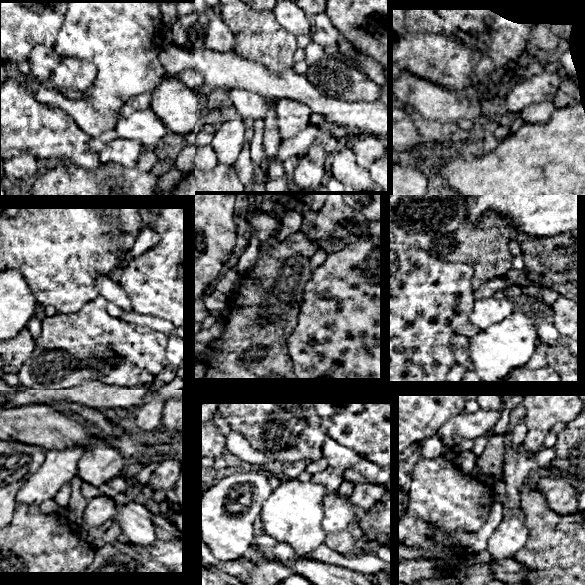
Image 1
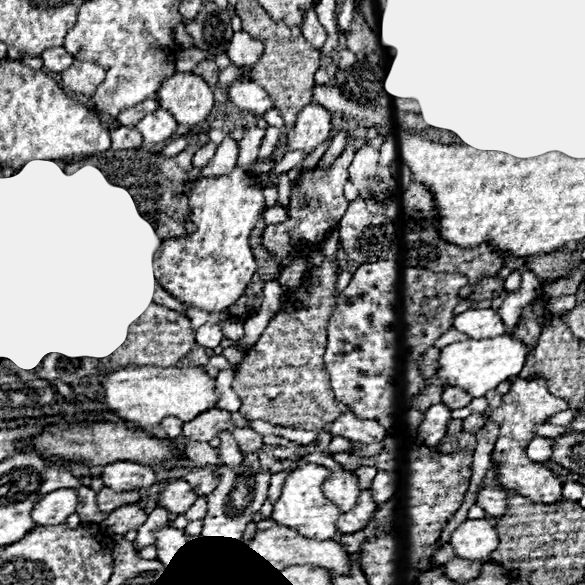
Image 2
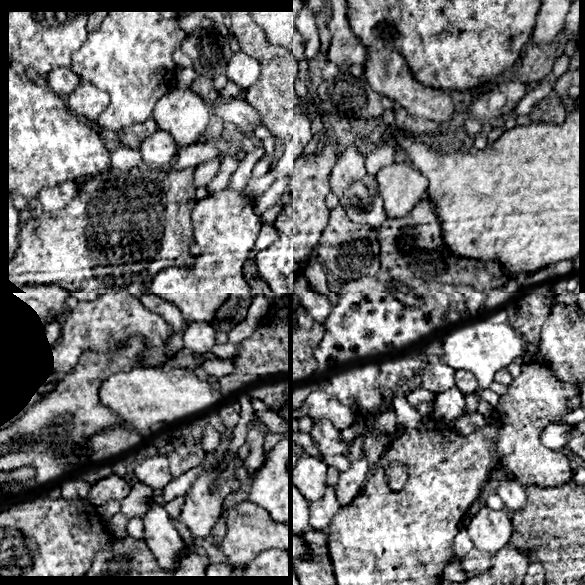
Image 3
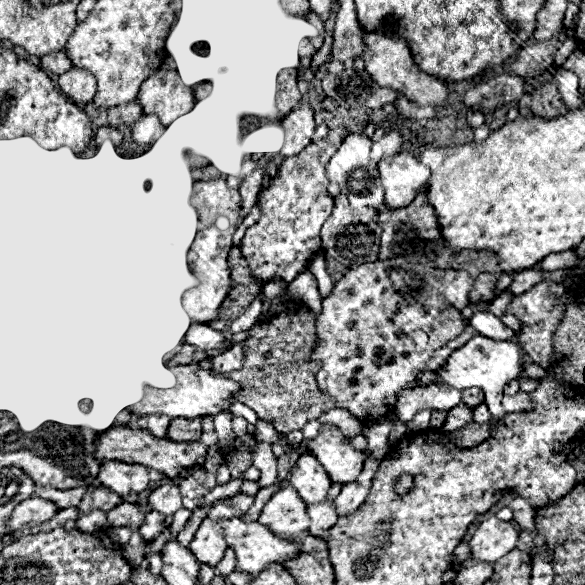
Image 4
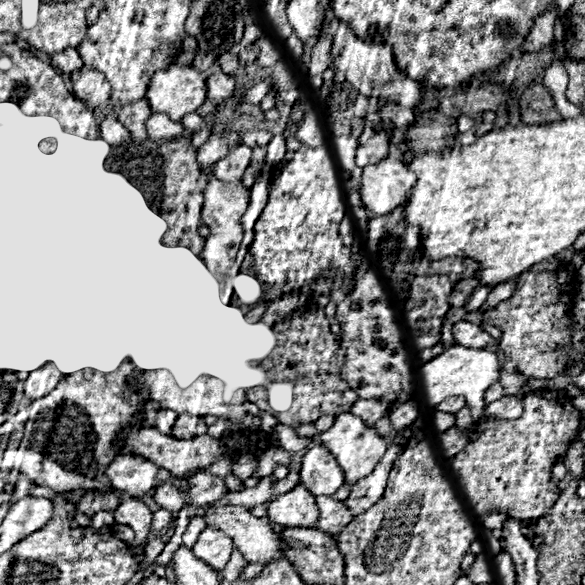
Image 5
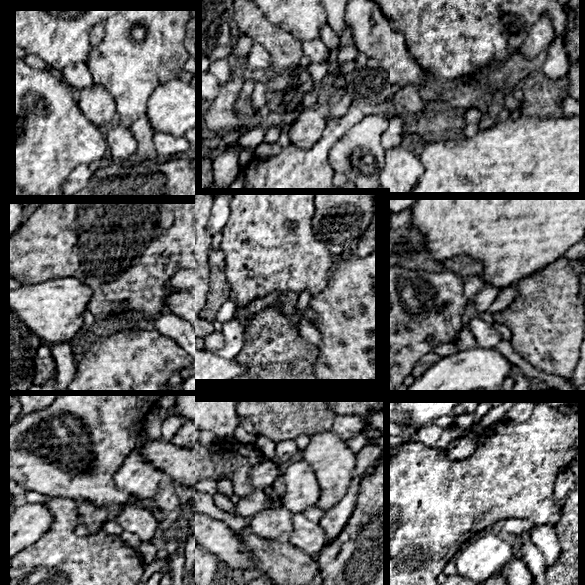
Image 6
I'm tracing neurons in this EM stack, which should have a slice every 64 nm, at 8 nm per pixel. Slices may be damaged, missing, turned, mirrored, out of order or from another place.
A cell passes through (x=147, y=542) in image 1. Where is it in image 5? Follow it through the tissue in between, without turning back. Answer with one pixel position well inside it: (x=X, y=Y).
(x=197, y=582)

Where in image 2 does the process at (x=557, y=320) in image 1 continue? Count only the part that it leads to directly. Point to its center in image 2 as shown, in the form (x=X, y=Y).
(x=583, y=321)

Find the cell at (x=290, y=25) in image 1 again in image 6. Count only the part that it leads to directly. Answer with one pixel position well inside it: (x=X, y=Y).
(x=319, y=53)

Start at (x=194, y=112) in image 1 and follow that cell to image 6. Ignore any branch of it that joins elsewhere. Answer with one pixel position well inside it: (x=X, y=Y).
(x=176, y=107)

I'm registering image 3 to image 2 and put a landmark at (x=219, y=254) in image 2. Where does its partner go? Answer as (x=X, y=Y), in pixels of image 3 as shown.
(x=218, y=276)

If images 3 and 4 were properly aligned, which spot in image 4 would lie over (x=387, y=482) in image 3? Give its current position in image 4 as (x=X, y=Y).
(x=391, y=490)

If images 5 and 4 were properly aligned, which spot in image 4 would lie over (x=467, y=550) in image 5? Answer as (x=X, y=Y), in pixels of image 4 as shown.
(x=448, y=558)

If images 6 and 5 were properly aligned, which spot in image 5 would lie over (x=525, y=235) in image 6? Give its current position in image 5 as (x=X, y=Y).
(x=513, y=235)

